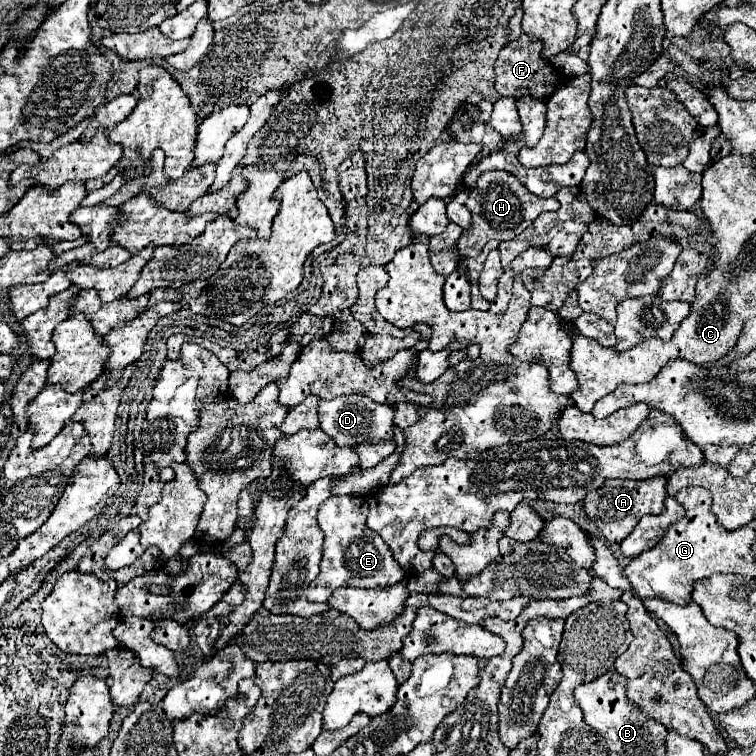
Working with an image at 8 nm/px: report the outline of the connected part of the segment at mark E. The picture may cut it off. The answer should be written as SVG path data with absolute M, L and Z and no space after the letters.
M329 497L317 513L319 527L325 535L321 573L311 581L307 589L307 599L317 603L327 603L331 593L339 587L361 587L375 589L395 585L405 579L405 571L393 559L391 549L379 537L379 533L367 527L367 501L363 497Z

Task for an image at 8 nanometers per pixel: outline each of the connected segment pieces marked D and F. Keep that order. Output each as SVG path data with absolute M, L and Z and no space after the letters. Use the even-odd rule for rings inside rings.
M341 395L331 401L319 401L319 423L339 447L355 447L363 441L387 441L393 439L393 415L395 411L389 405L379 405L363 395Z
M525 34L519 40L507 43L507 47L499 53L499 59L495 63L495 89L497 89L497 93L507 95L507 97L515 97L515 99L519 99L523 95L531 95L533 99L543 101L556 90L557 81L554 82L552 77L560 76L557 76L557 72L551 65L547 65L541 59L539 41L533 43ZM523 43L525 43L525 47L523 47Z

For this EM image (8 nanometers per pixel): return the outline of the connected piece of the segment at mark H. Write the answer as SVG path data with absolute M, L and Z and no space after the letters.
M493 169L493 171L485 171L479 177L479 181L475 183L475 189L471 189L469 199L465 201L465 207L471 211L471 227L465 235L457 239L457 251L463 257L477 257L489 239L507 241L517 237L541 213L557 211L559 201L555 197L549 197L549 199L537 197L523 183L519 183L517 177L513 177L511 173Z

